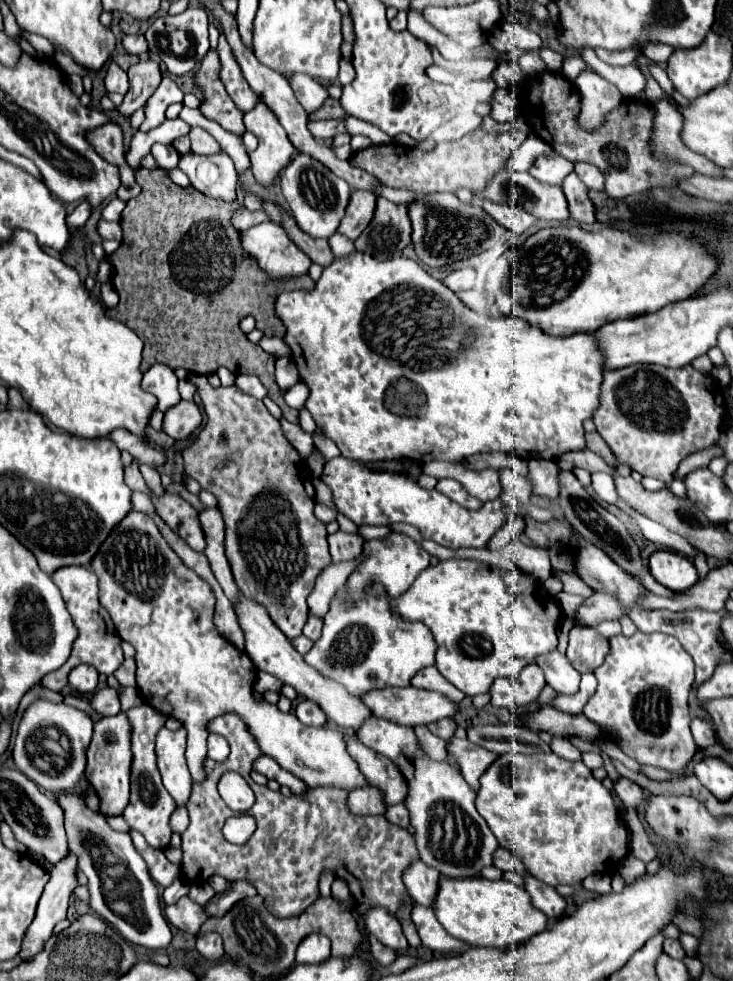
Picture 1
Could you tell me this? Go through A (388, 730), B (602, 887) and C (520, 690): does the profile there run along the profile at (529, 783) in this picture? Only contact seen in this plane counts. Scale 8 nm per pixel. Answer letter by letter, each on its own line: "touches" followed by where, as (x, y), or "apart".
A: touches (485, 821)
B: touches (594, 874)
C: apart

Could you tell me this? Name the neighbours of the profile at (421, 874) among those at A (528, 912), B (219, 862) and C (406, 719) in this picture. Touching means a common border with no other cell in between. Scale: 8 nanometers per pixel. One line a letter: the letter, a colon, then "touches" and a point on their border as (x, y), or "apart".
A: touches (436, 892)
B: touches (405, 883)
C: apart

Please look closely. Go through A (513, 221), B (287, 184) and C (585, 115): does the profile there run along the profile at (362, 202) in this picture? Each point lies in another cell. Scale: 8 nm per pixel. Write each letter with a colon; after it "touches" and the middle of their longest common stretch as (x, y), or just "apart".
A: apart
B: touches (344, 211)
C: apart

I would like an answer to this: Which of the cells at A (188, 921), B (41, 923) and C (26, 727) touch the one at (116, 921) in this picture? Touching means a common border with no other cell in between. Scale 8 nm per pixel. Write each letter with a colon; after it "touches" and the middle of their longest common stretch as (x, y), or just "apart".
A: touches (165, 915)
B: touches (76, 858)
C: touches (65, 790)

